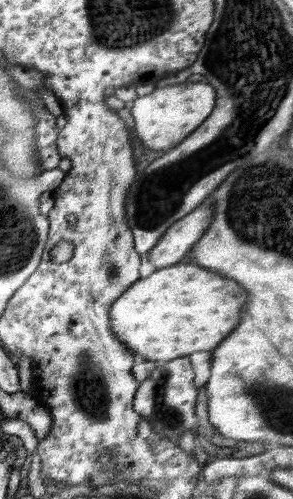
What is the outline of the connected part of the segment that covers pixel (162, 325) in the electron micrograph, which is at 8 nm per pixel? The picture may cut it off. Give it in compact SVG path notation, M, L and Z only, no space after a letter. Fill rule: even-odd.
M174 264L157 269L129 286L109 308L109 320L112 322L110 326L116 338L121 338L137 355L164 364L179 356L217 348L227 338L227 334L231 334L241 322L241 304L245 304L245 300L247 292L235 280L225 278L215 270L205 270L197 264Z

